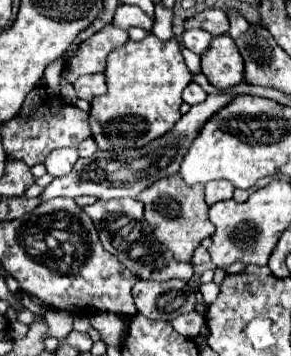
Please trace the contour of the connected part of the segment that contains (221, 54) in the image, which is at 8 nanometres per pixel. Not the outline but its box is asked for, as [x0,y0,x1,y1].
[201,35,243,89]

